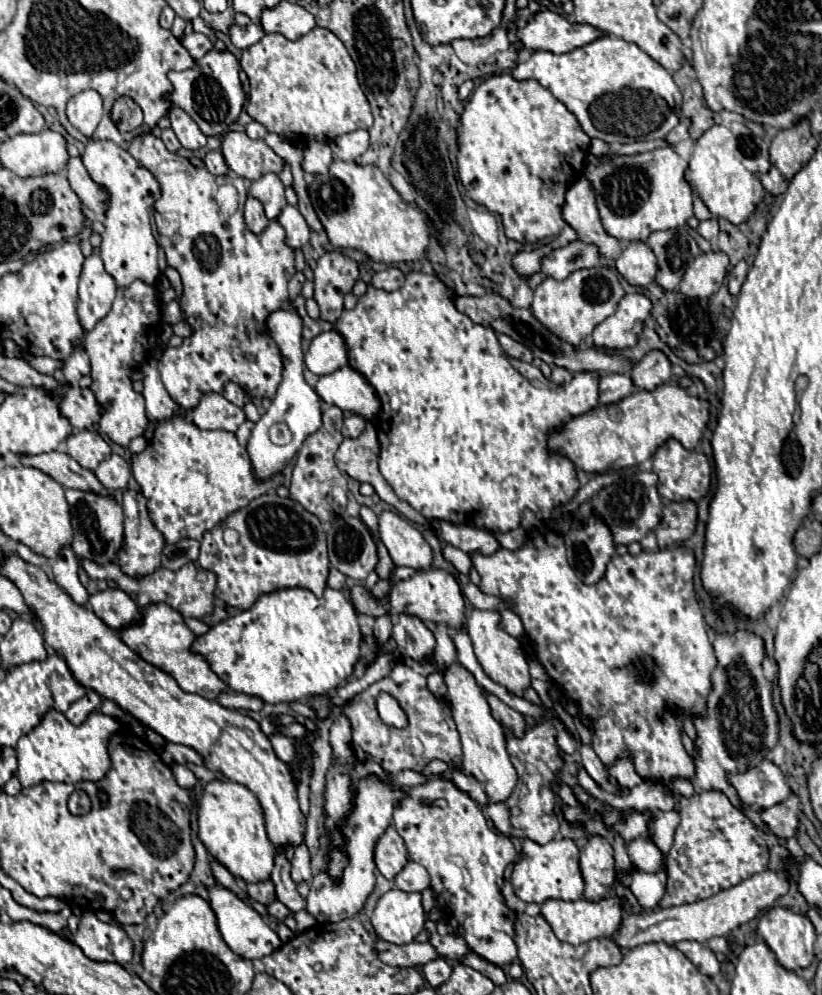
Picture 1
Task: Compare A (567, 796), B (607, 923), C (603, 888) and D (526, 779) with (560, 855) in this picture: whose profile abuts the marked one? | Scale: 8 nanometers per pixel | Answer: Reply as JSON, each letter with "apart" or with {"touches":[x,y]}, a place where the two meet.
{"A":"apart","B":{"touches":[561,899]},"C":{"touches":[581,873]},"D":{"touches":[539,843]}}

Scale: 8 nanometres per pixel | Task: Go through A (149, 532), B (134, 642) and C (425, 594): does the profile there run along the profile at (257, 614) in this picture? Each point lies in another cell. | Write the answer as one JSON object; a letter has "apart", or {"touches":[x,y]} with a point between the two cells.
{"A":"apart","B":{"touches":[209,663]},"C":{"touches":[351,602]}}

